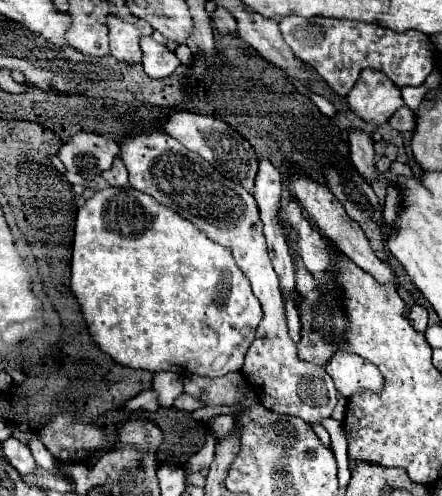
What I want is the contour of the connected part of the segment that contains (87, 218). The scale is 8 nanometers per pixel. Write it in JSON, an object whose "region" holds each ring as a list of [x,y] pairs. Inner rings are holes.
{"region":[[[132,186],[98,190],[90,200],[86,200],[84,206],[80,206],[78,216],[76,216],[76,228],[74,228],[74,244],[72,244],[72,282],[70,282],[70,288],[72,288],[74,296],[78,298],[78,304],[84,312],[84,318],[86,318],[86,324],[88,324],[88,330],[90,330],[94,342],[106,354],[110,354],[112,360],[116,360],[118,364],[128,366],[128,368],[142,368],[142,370],[150,370],[150,372],[168,370],[168,372],[176,372],[180,376],[200,374],[200,376],[210,376],[210,378],[224,376],[228,372],[238,372],[244,364],[244,356],[246,356],[246,352],[254,340],[256,328],[262,320],[260,302],[252,294],[248,278],[236,266],[232,252],[220,244],[212,242],[204,232],[200,232],[196,226],[192,226],[192,222],[178,216],[174,210],[162,206],[152,196],[142,194],[142,192],[134,190]]]}

